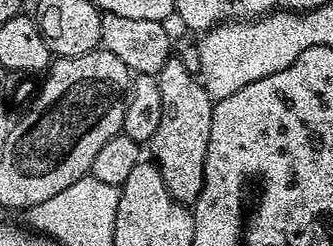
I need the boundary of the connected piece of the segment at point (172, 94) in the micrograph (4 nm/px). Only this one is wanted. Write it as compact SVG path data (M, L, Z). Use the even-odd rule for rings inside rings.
M170 58L156 77L161 113L159 126L151 141L151 160L156 164L159 174L163 174L163 186L167 186L171 198L180 204L192 206L197 203L203 190L207 142L211 134L211 114L215 102L201 85L200 79L187 71L176 58Z

